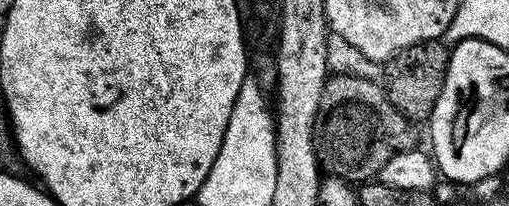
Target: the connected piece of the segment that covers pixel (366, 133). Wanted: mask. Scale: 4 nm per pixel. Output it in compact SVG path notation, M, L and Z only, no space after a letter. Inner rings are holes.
M333 74L324 82L322 97L318 101L318 113L314 133L316 134L316 157L320 166L329 176L345 179L353 185L363 184L373 177L379 176L382 165L390 161L398 153L406 153L417 146L417 124L404 116L400 110L388 100L383 86L360 76Z

